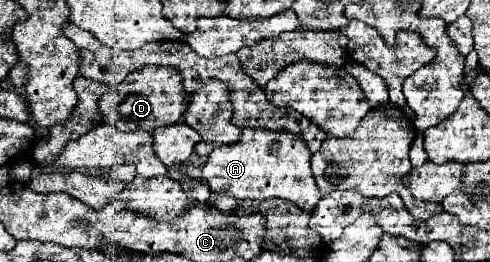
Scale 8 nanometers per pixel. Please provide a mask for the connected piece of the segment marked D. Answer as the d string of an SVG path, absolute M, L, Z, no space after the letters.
M156 65L130 73L118 87L112 87L100 99L104 121L114 125L118 131L144 129L152 133L154 127L162 127L166 123L176 123L178 119L182 119L186 107L188 99L184 99L182 77L178 75L178 71L174 67L156 67Z

